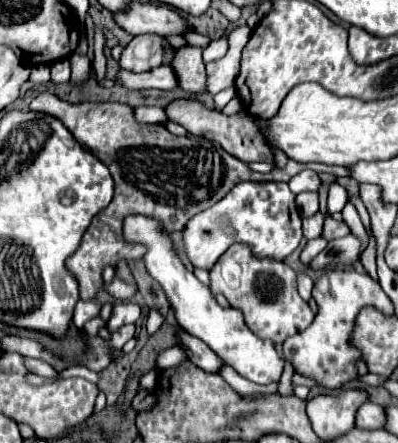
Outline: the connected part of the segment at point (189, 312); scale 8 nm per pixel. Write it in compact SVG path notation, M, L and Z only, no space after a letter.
M130 215L124 221L124 237L134 243L144 243L148 247L148 253L144 255L144 263L148 273L160 283L164 289L168 303L174 311L174 317L182 329L186 329L190 335L202 339L226 365L234 367L244 379L258 383L258 385L268 385L276 383L282 377L284 371L284 359L276 353L272 341L262 341L258 339L244 323L242 311L234 307L220 307L214 299L214 295L192 275L190 269L184 267L182 259L174 253L172 241L168 233L162 231L158 221L142 215Z

